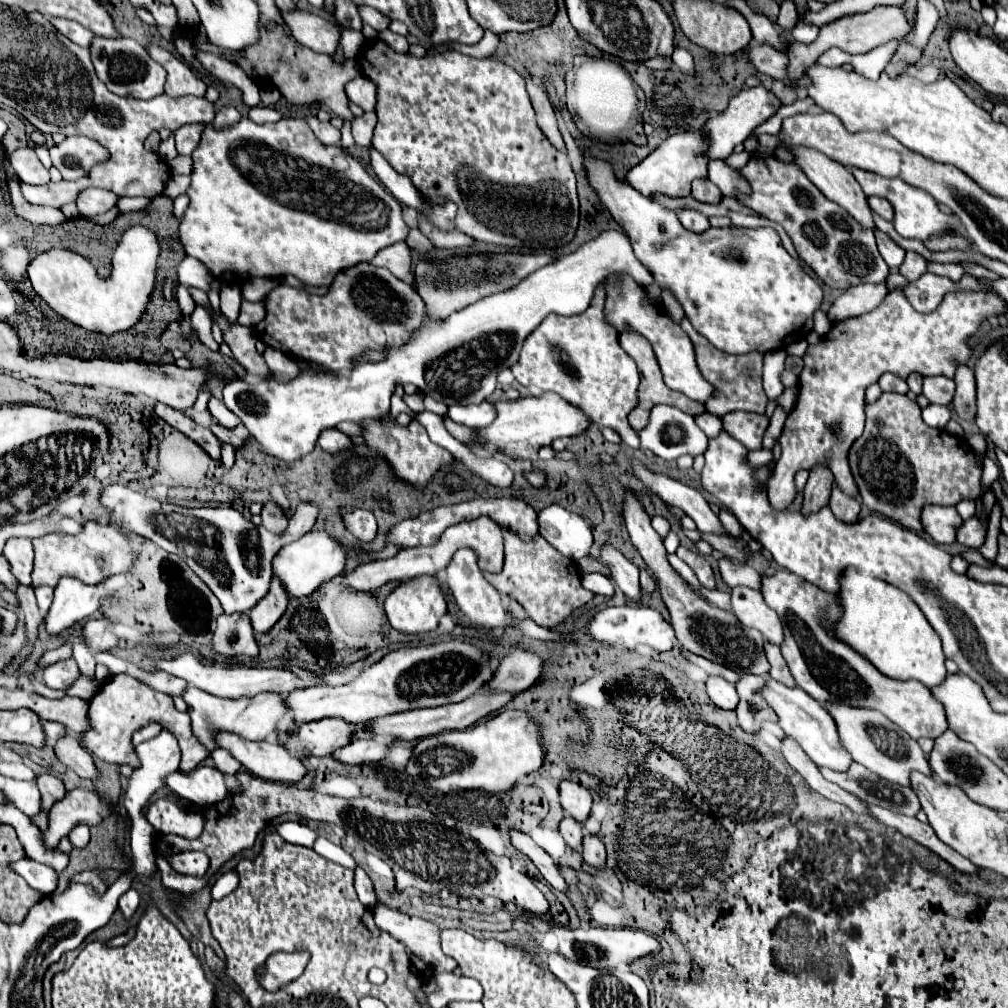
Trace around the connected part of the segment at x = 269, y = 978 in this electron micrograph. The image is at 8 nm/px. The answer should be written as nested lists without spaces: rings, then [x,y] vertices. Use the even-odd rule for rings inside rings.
[[[301,949],[295,953],[273,953],[267,961],[265,961],[265,969],[259,971],[259,981],[267,991],[275,991],[281,985],[297,979],[305,965],[309,963],[309,951]]]

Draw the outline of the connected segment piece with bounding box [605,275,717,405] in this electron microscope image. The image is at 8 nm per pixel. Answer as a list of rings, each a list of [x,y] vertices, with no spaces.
[[[621,275],[623,281],[621,285],[609,285],[607,287],[607,303],[605,303],[605,315],[607,321],[611,325],[615,325],[619,331],[623,329],[635,329],[639,331],[643,337],[649,339],[649,343],[653,345],[657,363],[661,367],[663,373],[663,381],[669,389],[683,393],[685,397],[689,397],[691,401],[697,401],[701,405],[705,405],[711,395],[717,393],[717,389],[701,375],[697,361],[695,361],[695,351],[693,351],[693,343],[689,341],[687,333],[677,325],[671,323],[671,319],[667,319],[663,309],[655,309],[655,307],[645,307],[641,305],[643,299],[643,287],[637,285],[629,275]]]

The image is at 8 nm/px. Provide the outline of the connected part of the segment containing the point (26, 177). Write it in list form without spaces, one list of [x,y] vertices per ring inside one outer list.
[[[21,147],[11,153],[11,165],[23,183],[43,185],[49,181],[49,171],[41,165],[33,147]]]

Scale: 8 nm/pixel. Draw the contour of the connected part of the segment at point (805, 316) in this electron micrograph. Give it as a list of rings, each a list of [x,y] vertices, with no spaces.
[[[585,155],[585,169],[589,175],[589,183],[597,191],[601,203],[611,211],[613,219],[625,229],[637,259],[653,273],[655,283],[661,289],[667,289],[675,295],[675,299],[685,309],[685,317],[691,321],[697,333],[701,333],[709,343],[717,349],[745,355],[759,349],[785,349],[785,343],[799,341],[813,331],[813,315],[821,309],[823,289],[815,277],[811,277],[783,247],[779,235],[771,227],[761,229],[745,229],[745,227],[709,227],[703,233],[687,231],[675,211],[665,209],[639,195],[631,185],[617,181],[613,169],[605,161],[591,159]]]

